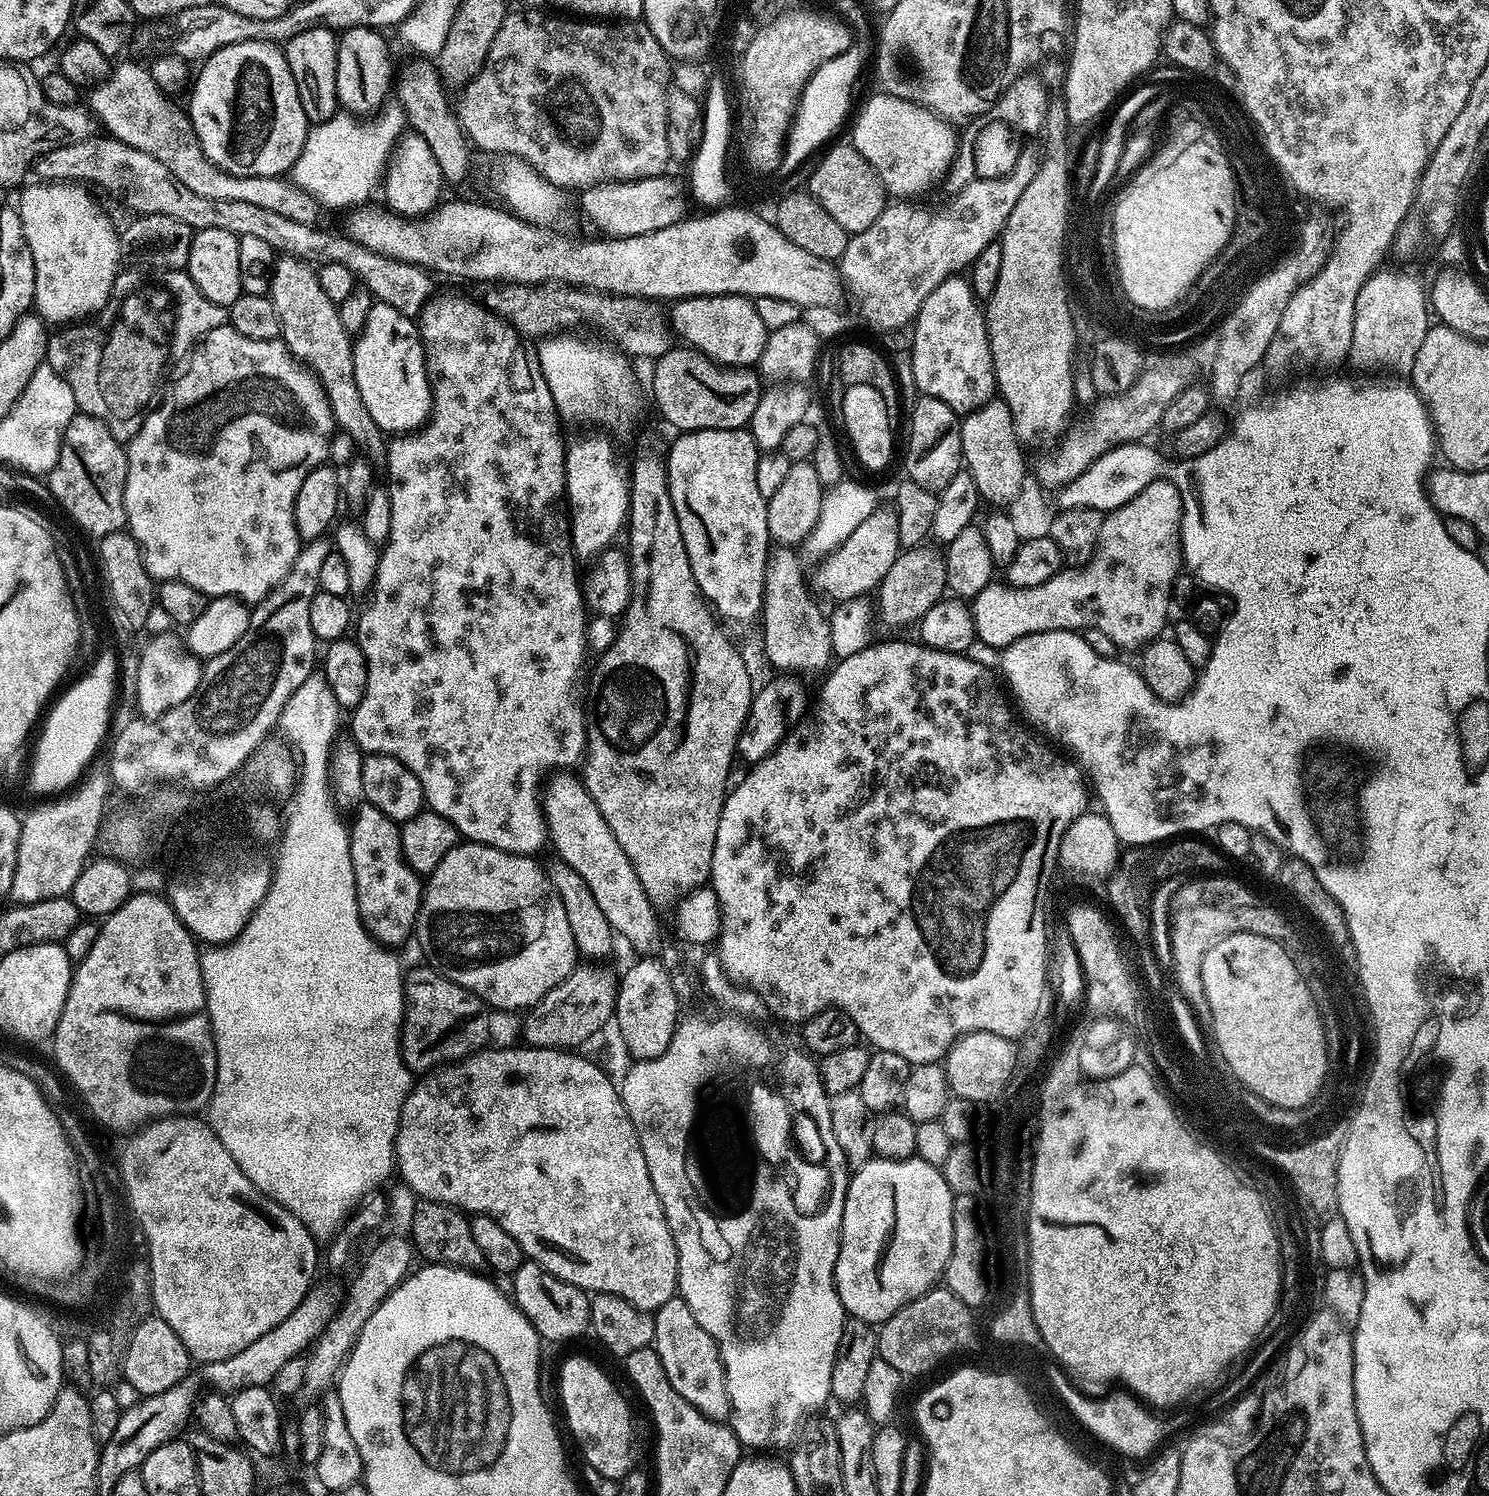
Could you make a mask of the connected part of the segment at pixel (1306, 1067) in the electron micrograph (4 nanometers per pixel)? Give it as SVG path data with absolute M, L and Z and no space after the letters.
M1245 932L1224 936L1204 955L1200 981L1206 990L1206 1012L1217 1035L1214 1044L1231 1075L1266 1103L1286 1108L1305 1107L1315 1099L1316 1084L1321 1084L1324 1040L1320 1040L1320 1024L1316 1024L1316 1012L1312 1012L1312 1000L1304 992L1300 976L1292 972L1288 956L1276 945L1278 942L1270 938Z

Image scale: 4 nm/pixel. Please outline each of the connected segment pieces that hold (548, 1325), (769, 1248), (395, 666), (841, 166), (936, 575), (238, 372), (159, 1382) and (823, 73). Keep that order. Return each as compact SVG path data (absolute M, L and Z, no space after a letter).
M535 1262L521 1264L519 1270L511 1273L510 1280L510 1292L516 1307L532 1323L541 1341L553 1340L560 1344L563 1340L576 1340L583 1332L589 1331L592 1301L583 1288L550 1274L550 1270Z
M836 1174L836 1192L832 1192L832 1204L824 1208L824 1216L816 1216L816 1220L800 1220L800 1216L792 1216L792 1220L760 1220L759 1217L747 1217L737 1213L737 1219L727 1216L713 1218L712 1216L692 1216L692 1208L680 1208L680 1212L664 1212L672 1237L678 1250L678 1295L684 1299L686 1306L690 1306L698 1326L714 1338L720 1351L720 1361L724 1363L724 1377L726 1390L732 1403L730 1413L730 1427L735 1432L741 1445L748 1448L780 1448L791 1445L797 1435L800 1419L814 1408L820 1408L824 1403L829 1403L832 1391L830 1390L830 1370L834 1368L834 1354L838 1350L838 1338L842 1338L842 1330L846 1313L842 1302L836 1293L836 1262L840 1249L840 1223L844 1209L844 1191L848 1188L849 1177Z
M436 296L433 300L431 297L420 309L418 327L420 340L424 344L424 365L428 368L428 384L432 388L432 411L423 426L411 432L397 435L395 438L389 439L386 444L386 465L388 464L388 476L392 479L392 484L387 485L388 497L390 498L390 534L388 541L382 545L378 570L376 571L376 582L370 592L372 602L361 616L359 613L354 624L354 639L360 645L362 654L366 658L367 684L366 694L362 694L362 702L358 702L358 706L351 709L352 729L350 729L350 734L356 741L356 745L359 746L361 753L377 752L383 756L393 756L395 760L402 762L402 766L406 766L410 770L410 774L414 774L414 778L418 778L418 782L424 791L427 807L452 823L457 833L465 841L473 844L489 844L490 847L503 852L513 852L519 856L526 856L536 853L535 851L538 848L546 844L545 820L541 811L542 792L539 786L542 778L540 780L540 775L547 768L552 770L559 766L572 766L568 764L579 765L588 742L586 716L581 705L580 708L576 705L576 696L572 693L572 683L575 682L576 675L579 674L580 667L584 664L584 656L586 657L586 605L583 600L582 584L578 579L578 572L576 576L578 560L572 551L570 516L566 511L566 466L564 465L566 443L564 444L564 436L560 433L562 417L556 411L552 388L548 385L548 379L544 377L539 355L535 351L528 352L527 346L524 345L526 343L525 337L517 331L515 325L509 323L504 316L497 314L491 307L483 308L478 301L467 300L464 296Z
M851 143L835 144L817 162L806 188L849 234L861 232L876 221L878 214L882 214L886 206L884 183L880 181L870 162L866 162L866 158L862 158L860 151L852 147Z
M917 546L915 548L905 548L901 551L899 558L886 570L886 574L881 578L878 585L880 592L880 606L878 602L878 612L888 624L912 624L915 625L938 601L945 599L948 583L946 582L946 562L944 552L941 549L928 548L929 546Z
M227 323L205 334L199 345L199 352L204 361L194 365L192 373L182 377L173 386L172 393L161 402L160 408L153 407L144 416L140 433L133 440L127 441L128 473L124 487L124 509L128 519L126 528L140 544L144 565L153 581L181 580L186 582L186 586L194 586L209 598L237 596L245 602L259 602L265 600L280 585L290 566L294 566L294 558L298 558L302 541L294 526L294 502L298 498L298 489L302 487L302 482L306 482L306 474L321 467L329 459L328 451L338 425L319 377L293 356L291 350L284 345L283 339L246 338Z
M151 1314L137 1325L129 1340L129 1346L122 1352L122 1380L128 1383L137 1393L137 1397L153 1396L162 1394L162 1390L170 1390L184 1377L189 1375L190 1366L194 1361L188 1355L186 1346L182 1346L182 1338L166 1326L161 1316Z
M853 44L830 62L823 63L814 72L800 95L797 113L788 129L785 140L781 171L792 172L804 160L808 159L826 140L831 141L832 134L843 124L849 110L854 84L857 82L864 58L859 45Z

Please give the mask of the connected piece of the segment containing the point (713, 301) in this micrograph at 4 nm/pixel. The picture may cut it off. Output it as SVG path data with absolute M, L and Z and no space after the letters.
M687 296L684 300L677 300L671 305L670 320L674 325L674 332L680 336L689 348L697 348L711 360L719 364L729 364L732 368L746 368L760 363L760 355L768 341L768 328L762 326L762 318L758 318L755 303L747 296Z

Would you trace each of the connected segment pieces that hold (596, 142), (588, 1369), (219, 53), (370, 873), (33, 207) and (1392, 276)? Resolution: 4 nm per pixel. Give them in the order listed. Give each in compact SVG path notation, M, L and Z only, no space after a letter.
M516 10L509 11L508 15L505 16L502 26L498 30L498 34L494 34L494 42L490 46L488 51L488 57L486 62L482 66L482 70L478 75L473 78L471 83L462 90L459 95L460 98L460 110L458 109L458 119L460 127L464 129L465 136L468 137L469 141L473 145L476 144L478 147L492 152L491 154L505 154L508 156L523 156L524 160L528 164L533 164L534 167L547 180L551 181L552 184L556 185L562 190L567 188L577 188L577 190L583 190L585 188L595 188L598 184L610 184L613 182L625 182L641 180L642 178L650 178L651 176L663 176L669 171L668 164L670 165L670 157L668 155L668 143L666 142L666 110L668 109L668 94L670 91L670 57L667 52L662 50L662 46L658 42L658 38L654 38L654 34L648 29L647 24L640 20L625 20L623 22L581 22L576 18L568 18L572 20L555 20L555 15L549 14L544 10L523 10L524 12L516 12Z
M572 1356L568 1361L565 1362L564 1365L560 1368L560 1400L564 1403L564 1416L568 1419L568 1428L572 1431L572 1436L576 1439L576 1444L580 1447L580 1452L584 1455L582 1458L584 1464L589 1464L596 1470L598 1470L599 1474L604 1474L606 1478L621 1480L627 1472L633 1471L634 1464L632 1464L632 1412L628 1409L628 1404L624 1401L624 1396L619 1392L618 1389L612 1385L612 1380L607 1376L606 1373L603 1372L602 1369L599 1368L598 1365L595 1364L592 1360L587 1360L584 1356Z
M270 41L234 42L222 46L199 68L200 73L197 76L195 73L190 88L192 101L186 104L186 111L206 158L235 176L283 177L291 173L298 154L302 154L310 125L306 110L302 110L302 98L298 98L298 86L294 74L290 74L283 47Z
M364 802L360 807L355 809L352 822L350 821L350 831L348 841L350 842L350 862L354 866L354 882L356 883L356 897L358 898L358 910L360 911L360 921L364 923L364 928L372 935L376 941L382 946L396 946L392 944L404 944L413 935L416 919L418 918L418 910L420 909L420 898L422 895L422 876L407 861L400 852L400 824L397 821L386 818L386 814L382 814L382 810L378 810L373 804Z
M35 182L36 184L32 184L28 189L25 190L24 193L20 196L20 204L18 203L18 211L20 217L22 218L22 234L26 234L26 243L30 246L30 254L34 254L34 298L36 299L34 305L35 315L39 316L41 320L44 321L45 324L49 326L71 326L77 322L87 321L89 318L95 317L97 314L101 312L101 310L108 304L109 300L112 299L112 287L114 286L114 282L116 281L116 277L118 273L121 271L120 268L120 256L122 257L122 249L120 247L120 238L117 232L117 229L112 229L111 224L108 222L107 218L102 216L98 209L92 205L92 200L87 196L86 193L83 192L82 189L76 188L80 186L73 186L68 182Z
M1377 270L1368 277L1362 290L1358 290L1358 302L1354 302L1351 363L1368 372L1411 373L1416 351L1422 346L1422 338L1426 338L1429 327L1429 297L1412 280L1405 280L1401 271Z

